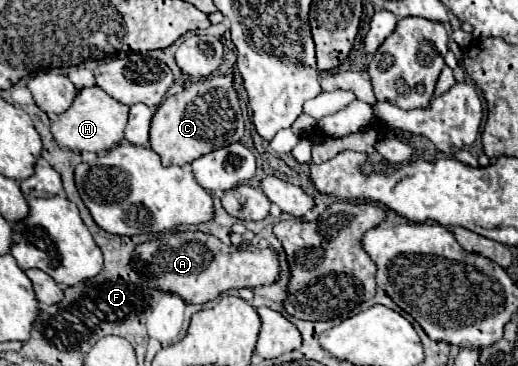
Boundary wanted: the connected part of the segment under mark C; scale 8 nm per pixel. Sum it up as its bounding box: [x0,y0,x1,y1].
[149,74,243,166]

